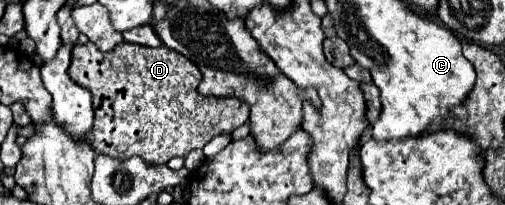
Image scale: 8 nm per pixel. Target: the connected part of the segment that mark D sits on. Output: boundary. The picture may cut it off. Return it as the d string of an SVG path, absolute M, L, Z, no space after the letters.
M121 42L111 52L101 52L95 44L75 44L71 52L69 78L85 86L93 94L95 124L93 124L93 142L91 148L97 154L111 158L131 158L141 156L147 164L167 164L171 158L185 158L191 150L203 148L211 138L219 134L231 134L235 128L243 126L249 118L249 106L239 98L205 98L197 92L201 82L201 72L189 72L189 64L183 54L159 46L147 48L139 44Z

